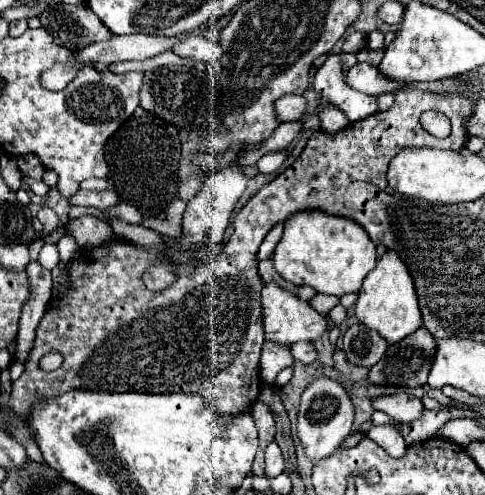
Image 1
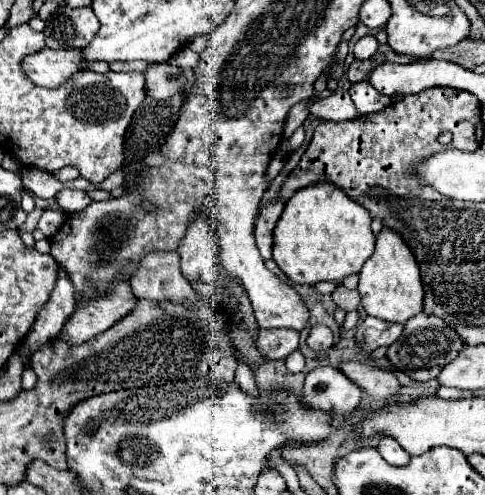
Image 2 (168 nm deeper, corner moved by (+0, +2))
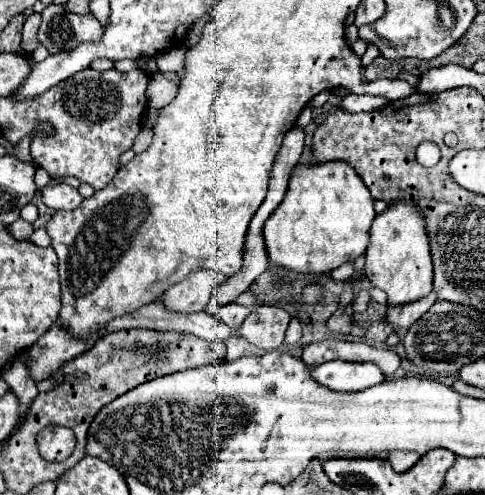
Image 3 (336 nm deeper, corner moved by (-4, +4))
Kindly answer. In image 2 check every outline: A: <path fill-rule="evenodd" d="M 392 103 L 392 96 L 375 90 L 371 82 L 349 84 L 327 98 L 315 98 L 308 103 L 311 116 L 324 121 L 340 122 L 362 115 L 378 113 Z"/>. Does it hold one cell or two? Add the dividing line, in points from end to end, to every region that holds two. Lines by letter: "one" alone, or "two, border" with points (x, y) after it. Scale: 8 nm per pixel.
A: two, border (347, 88), (351, 102), (360, 115)

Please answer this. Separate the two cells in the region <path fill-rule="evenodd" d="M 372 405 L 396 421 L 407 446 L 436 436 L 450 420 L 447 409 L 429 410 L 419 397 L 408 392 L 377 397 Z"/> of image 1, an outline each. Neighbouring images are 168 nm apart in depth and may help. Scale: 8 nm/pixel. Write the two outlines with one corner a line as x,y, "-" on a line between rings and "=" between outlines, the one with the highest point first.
408,392
377,397
373,399
372,405
374,409
387,413
396,424
403,425
414,424
426,409
419,397
=
426,408
423,416
417,419
414,424
398,424
398,427
408,446
436,436
437,432
450,420
449,416
447,409
429,410

